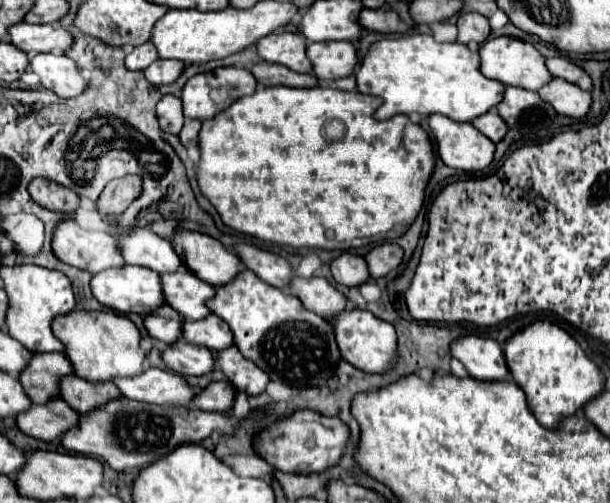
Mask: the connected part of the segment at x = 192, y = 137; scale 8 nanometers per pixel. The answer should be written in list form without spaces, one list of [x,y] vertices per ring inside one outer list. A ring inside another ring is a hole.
[[[187,118],[187,120],[185,120],[185,126],[183,126],[181,134],[179,134],[181,144],[183,144],[185,148],[197,146],[197,142],[199,142],[199,130],[201,130],[201,122]]]

